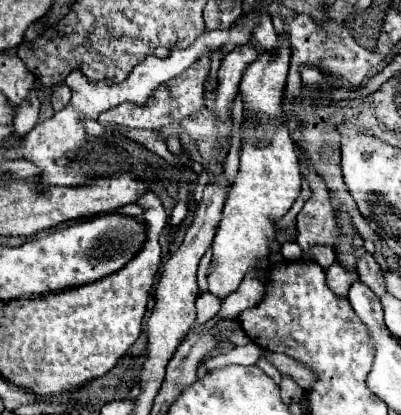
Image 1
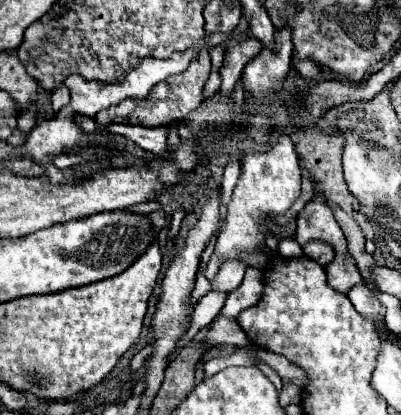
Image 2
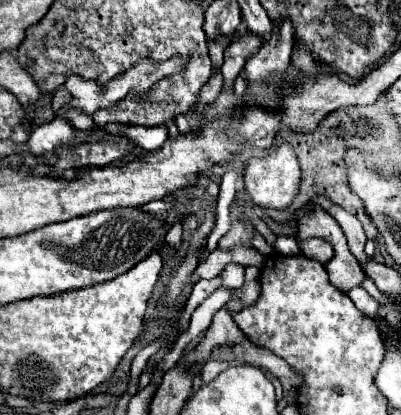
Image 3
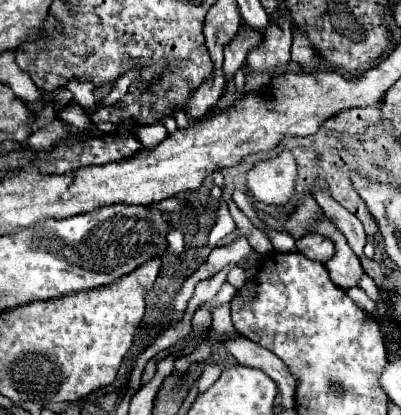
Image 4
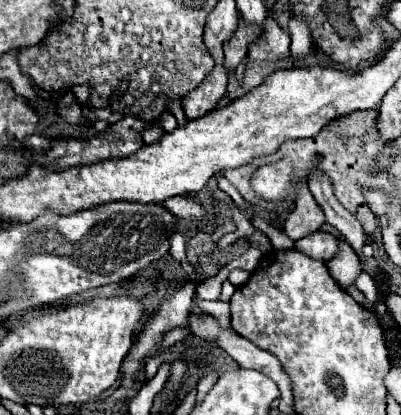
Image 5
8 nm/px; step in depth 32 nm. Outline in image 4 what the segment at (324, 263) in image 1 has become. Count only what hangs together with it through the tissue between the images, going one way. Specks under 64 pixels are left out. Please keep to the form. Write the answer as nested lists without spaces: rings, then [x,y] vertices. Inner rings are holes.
[[[306,234],[304,238],[296,240],[296,248],[314,260],[320,260],[322,264],[328,262],[334,256],[334,242],[320,234]]]

